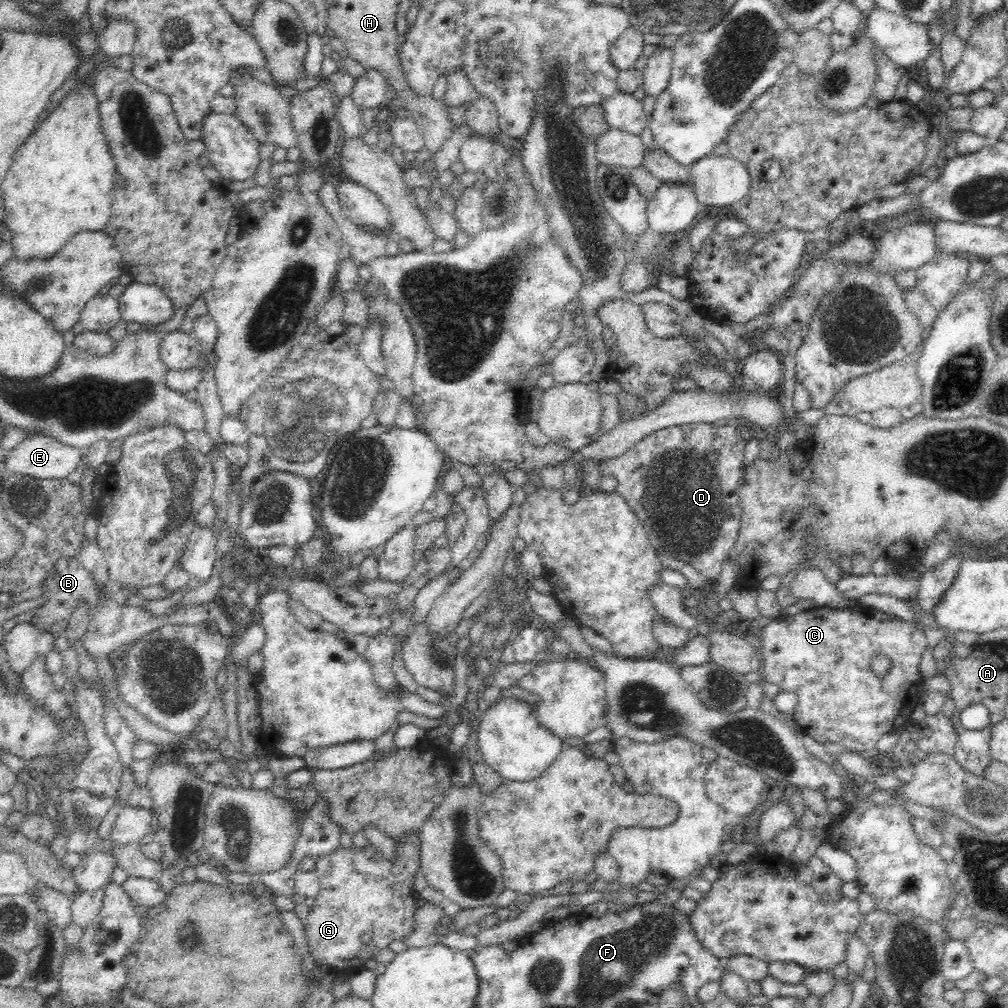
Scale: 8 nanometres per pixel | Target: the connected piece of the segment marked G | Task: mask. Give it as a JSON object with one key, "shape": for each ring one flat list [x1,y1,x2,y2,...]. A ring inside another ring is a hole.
{"shape":[[406,835,397,842,398,857,395,862,382,858,376,848,368,844,361,849,336,849,330,854,315,857,316,875,320,883,314,906,303,920,306,929,309,951,317,965,326,964,336,970,352,970,362,966,365,960,374,959,374,955,386,948,393,940,403,940,413,932,414,912,421,901,413,891,414,874,420,868,419,835],[368,935,369,942,363,942,362,936]]}

